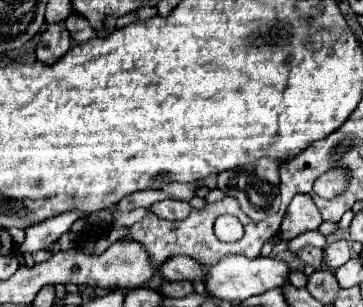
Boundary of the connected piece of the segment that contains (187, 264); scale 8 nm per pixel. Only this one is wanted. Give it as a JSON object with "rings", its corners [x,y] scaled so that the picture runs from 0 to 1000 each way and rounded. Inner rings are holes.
{"rings":[[[488,831],[477,844],[460,844],[444,863],[444,896],[460,915],[526,915],[526,909],[559,915],[565,876],[543,850],[532,850],[521,837],[504,837],[504,831]]]}

